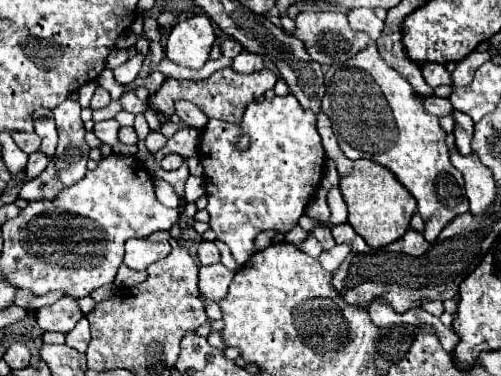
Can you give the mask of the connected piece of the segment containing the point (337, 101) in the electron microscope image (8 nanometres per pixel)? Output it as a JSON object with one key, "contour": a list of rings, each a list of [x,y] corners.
{"contour":[[[371,42],[365,50],[361,50],[361,54],[353,56],[343,66],[331,66],[325,74],[325,86],[327,92],[323,96],[323,110],[333,124],[333,132],[339,140],[341,152],[349,160],[369,158],[377,164],[387,166],[397,176],[397,180],[417,200],[417,212],[425,220],[423,236],[427,242],[433,242],[445,228],[445,224],[449,224],[455,216],[469,210],[469,200],[463,190],[463,176],[455,166],[451,166],[449,150],[445,144],[447,134],[439,126],[439,118],[425,114],[423,100],[415,98],[415,92],[409,86],[409,82],[405,82],[401,74],[387,66],[387,62],[379,56],[375,42]]]}

